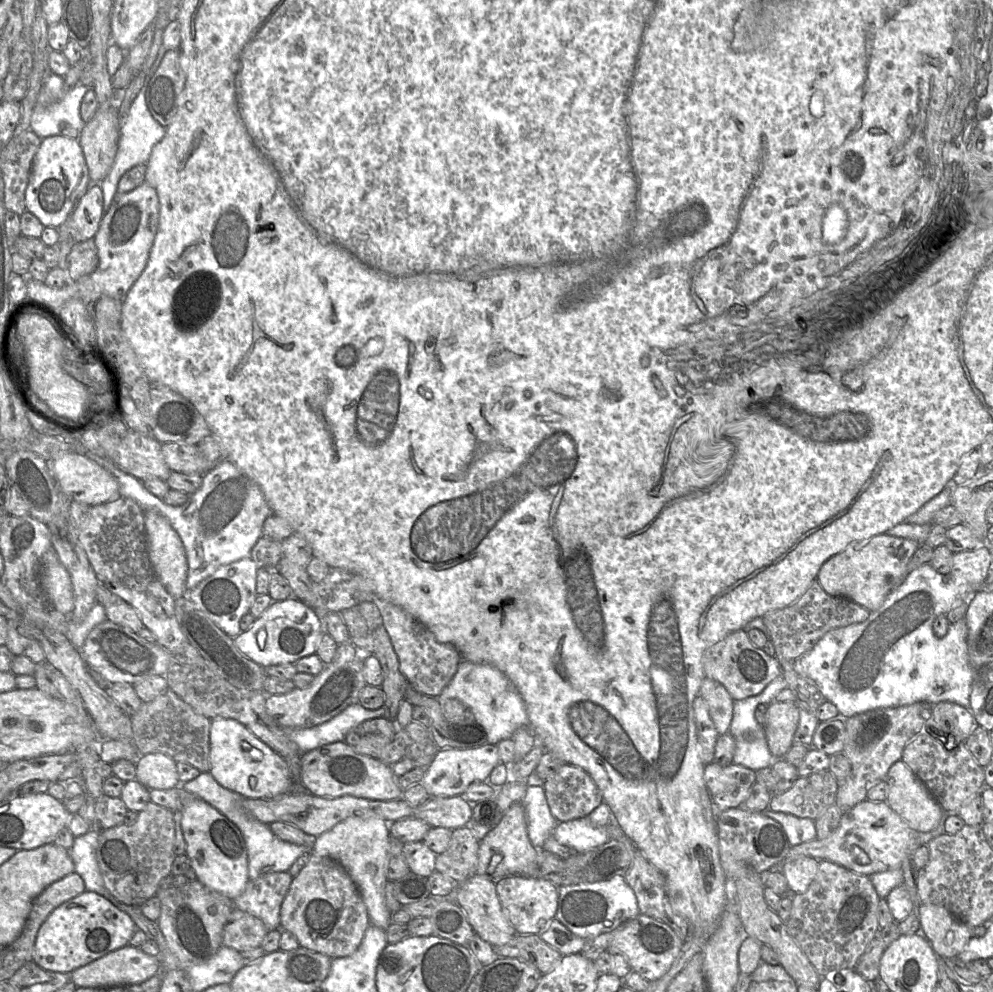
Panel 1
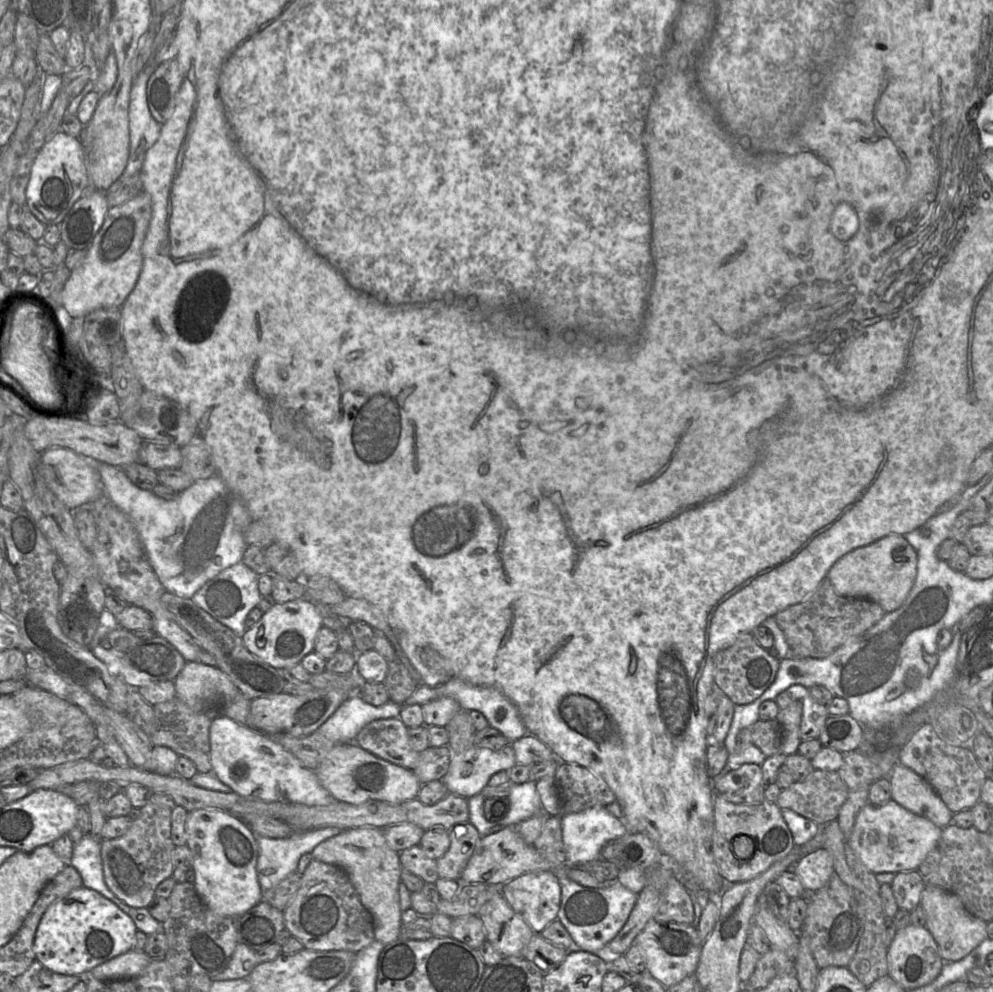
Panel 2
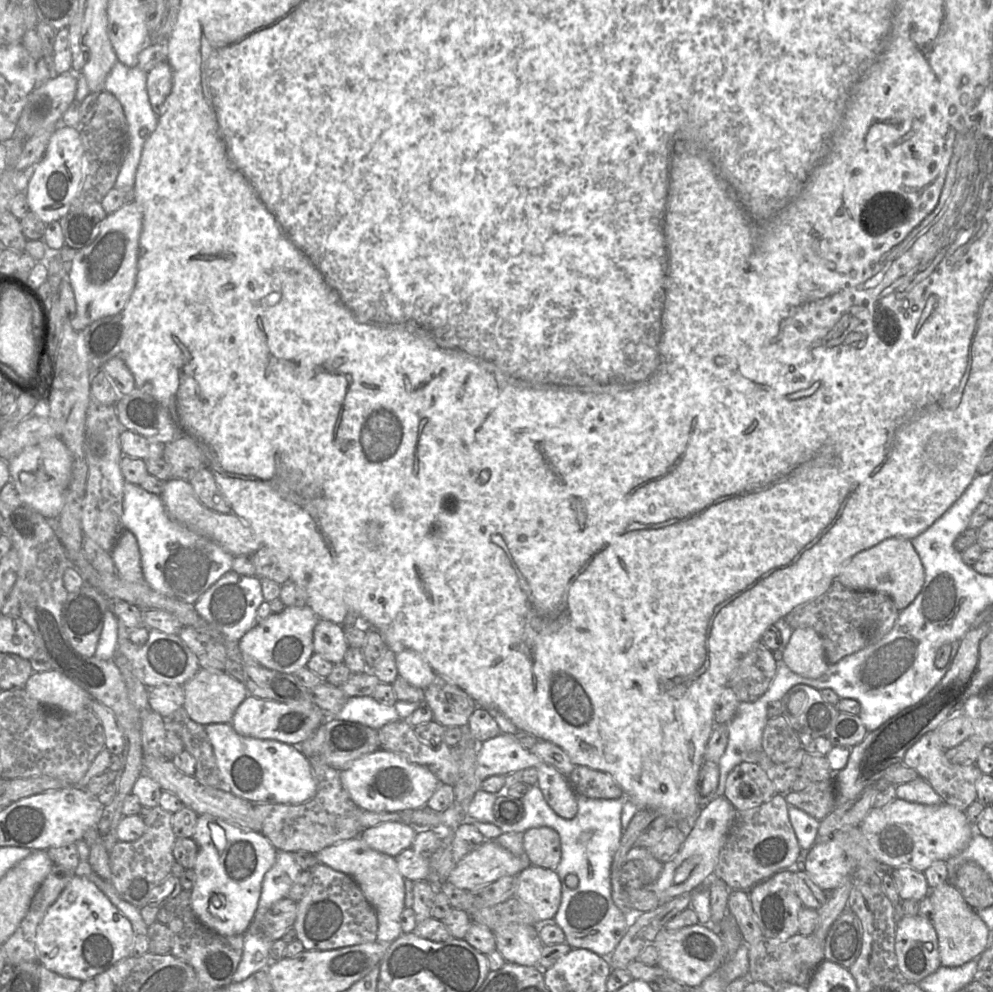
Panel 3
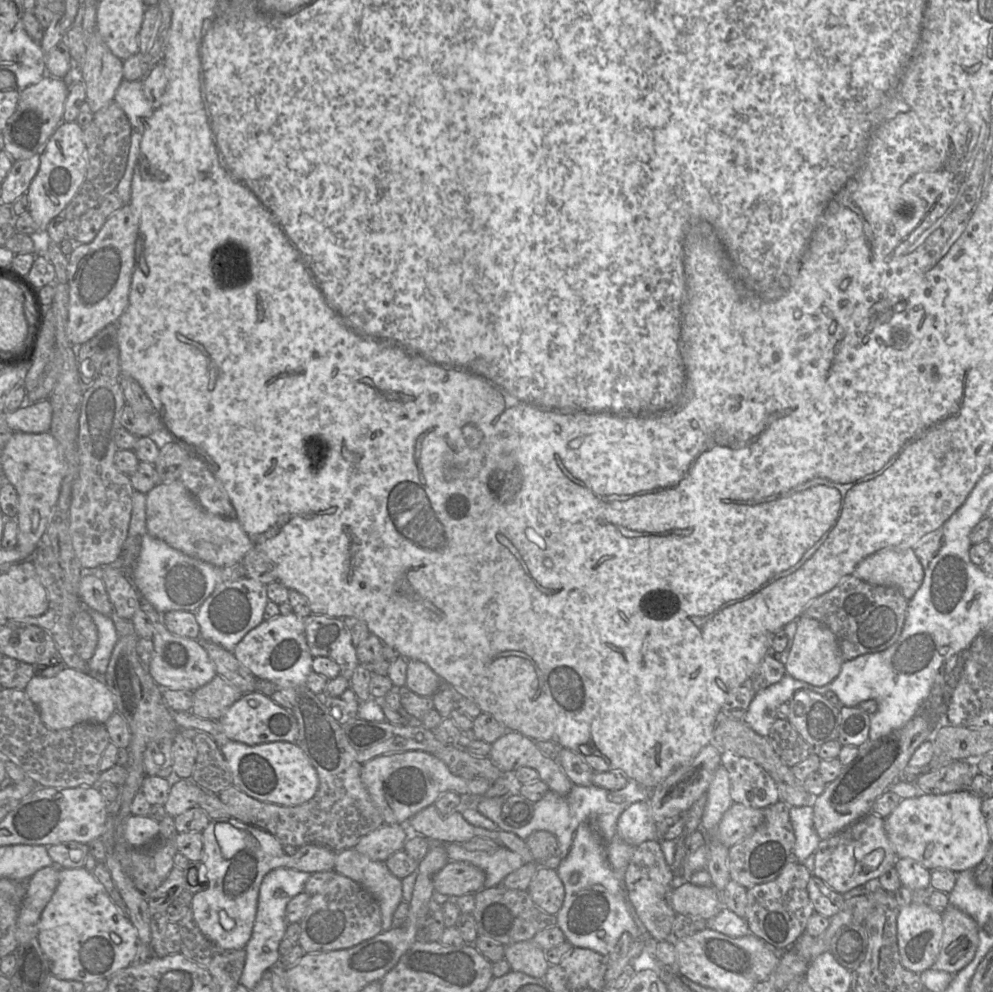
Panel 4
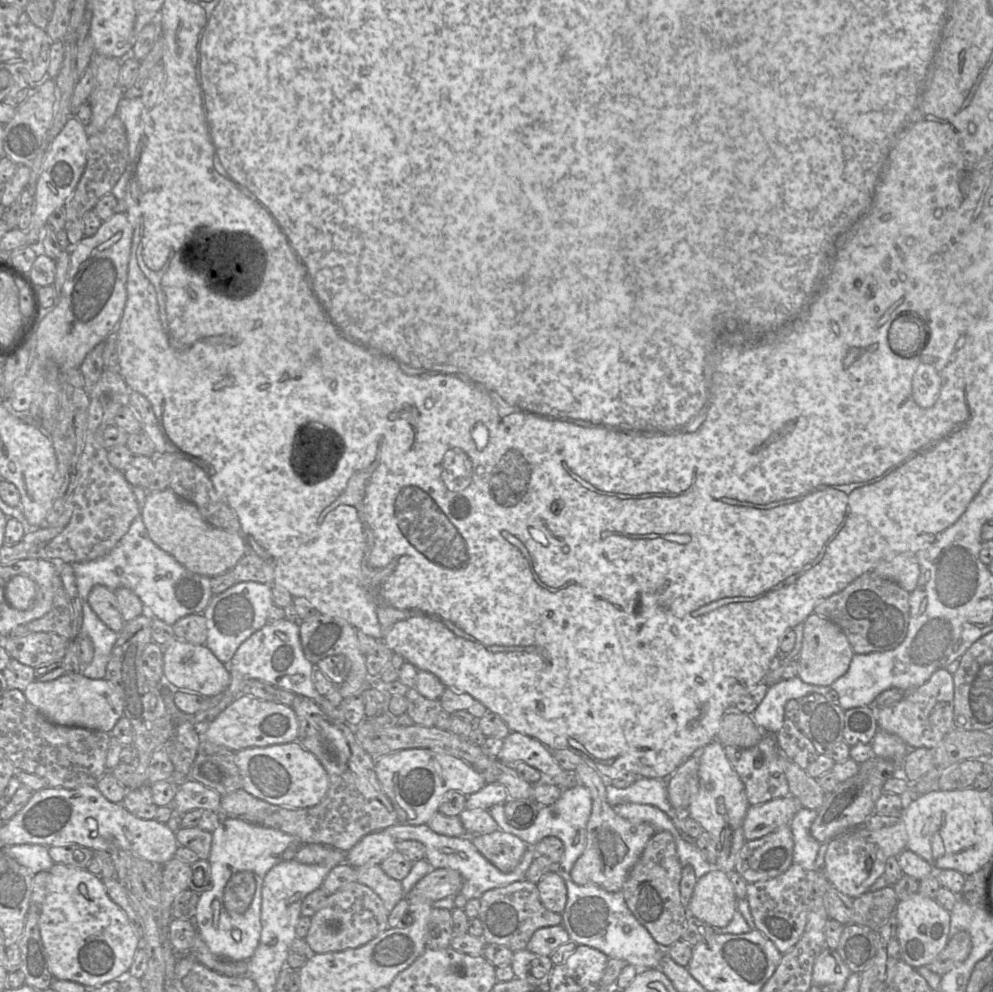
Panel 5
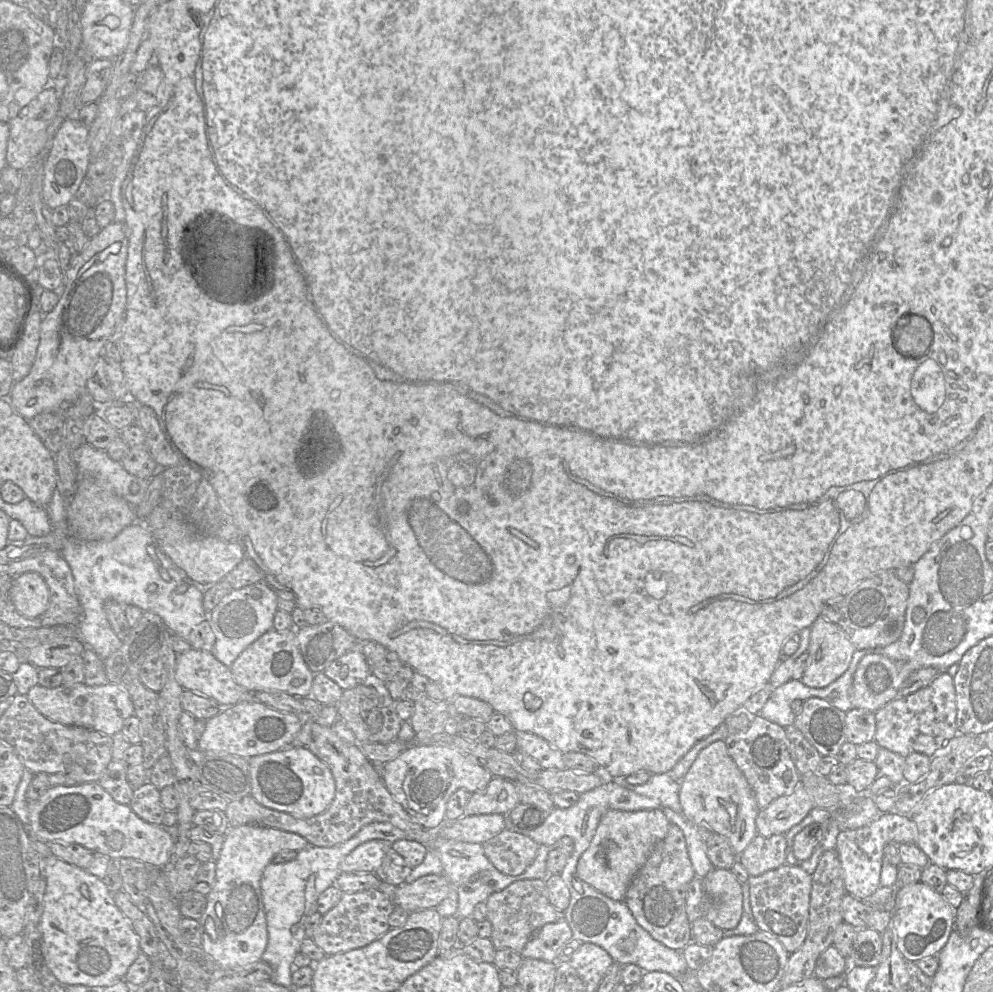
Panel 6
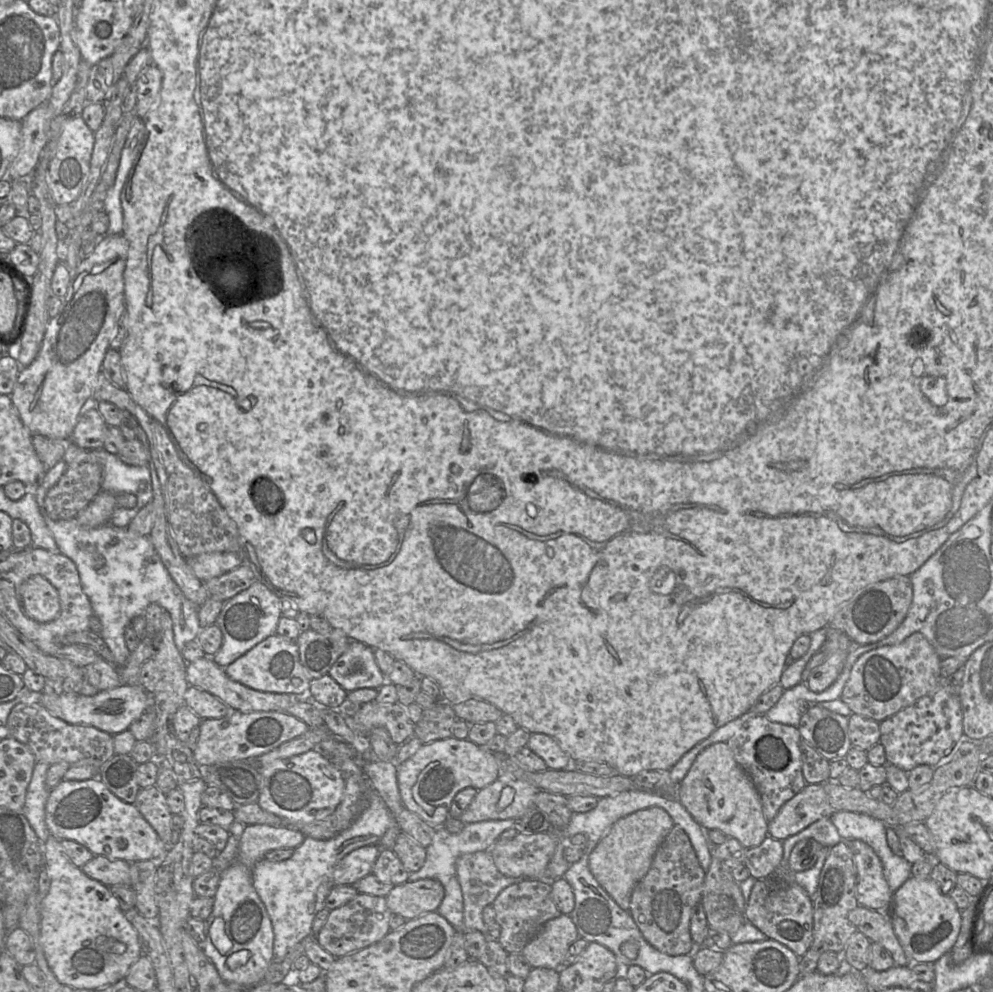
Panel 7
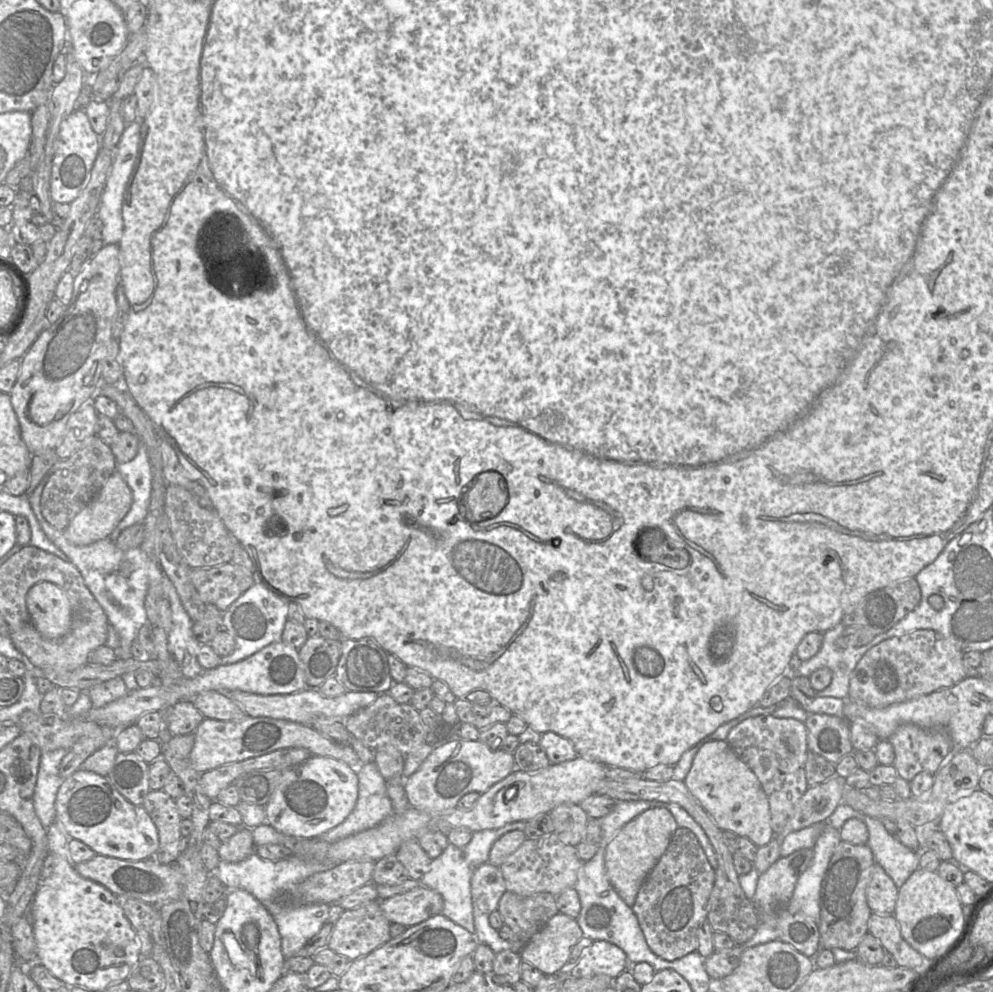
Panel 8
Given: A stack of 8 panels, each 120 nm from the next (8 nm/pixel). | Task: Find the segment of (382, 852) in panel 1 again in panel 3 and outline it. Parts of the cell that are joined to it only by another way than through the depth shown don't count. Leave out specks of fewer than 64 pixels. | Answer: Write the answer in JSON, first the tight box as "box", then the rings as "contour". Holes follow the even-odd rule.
{"box":[315,836,405,944],"contour":[[[360,836],[348,839],[315,854],[319,863],[343,872],[359,885],[367,901],[376,910],[378,918],[377,941],[390,944],[402,934],[401,914],[405,907],[405,878],[400,873],[394,857],[370,848]]]}

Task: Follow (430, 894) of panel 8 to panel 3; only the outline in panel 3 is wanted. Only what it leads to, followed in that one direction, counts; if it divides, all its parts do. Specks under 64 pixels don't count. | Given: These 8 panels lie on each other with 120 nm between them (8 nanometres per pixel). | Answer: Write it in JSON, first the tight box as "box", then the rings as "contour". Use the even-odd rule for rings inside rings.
{"box":[447,840,530,891],"contour":[[[486,840],[458,862],[447,882],[472,891],[501,877],[518,875],[530,865],[526,854],[515,856],[494,840]]]}

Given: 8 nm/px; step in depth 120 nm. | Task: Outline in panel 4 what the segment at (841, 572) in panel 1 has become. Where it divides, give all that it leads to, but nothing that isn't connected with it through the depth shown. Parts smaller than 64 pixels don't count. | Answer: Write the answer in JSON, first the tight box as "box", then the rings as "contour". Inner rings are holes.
{"box":[851,548,924,600],"contour":[[[885,548],[864,558],[851,575],[873,585],[896,587],[910,600],[924,580],[924,569],[913,548]]]}

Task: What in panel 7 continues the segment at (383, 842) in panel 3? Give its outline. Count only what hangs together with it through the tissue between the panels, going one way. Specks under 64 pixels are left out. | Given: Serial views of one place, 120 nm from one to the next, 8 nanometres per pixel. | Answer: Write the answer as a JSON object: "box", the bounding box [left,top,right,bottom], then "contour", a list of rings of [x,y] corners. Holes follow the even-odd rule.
{"box":[333,845,380,886],"contour":[[[367,845],[347,854],[333,871],[333,886],[353,885],[358,880],[372,874],[380,854],[378,845]]]}

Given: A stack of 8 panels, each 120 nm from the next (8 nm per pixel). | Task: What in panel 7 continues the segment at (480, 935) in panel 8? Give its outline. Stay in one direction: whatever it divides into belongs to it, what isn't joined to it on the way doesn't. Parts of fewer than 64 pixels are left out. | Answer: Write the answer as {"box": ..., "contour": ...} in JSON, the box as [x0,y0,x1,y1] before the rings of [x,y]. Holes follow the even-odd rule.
{"box":[456,851,522,936],"contour":[[[489,851],[461,855],[456,860],[456,872],[463,894],[464,930],[477,930],[486,936],[487,925],[483,921],[483,909],[492,905],[502,890],[522,881],[522,878],[507,877],[500,873]]]}

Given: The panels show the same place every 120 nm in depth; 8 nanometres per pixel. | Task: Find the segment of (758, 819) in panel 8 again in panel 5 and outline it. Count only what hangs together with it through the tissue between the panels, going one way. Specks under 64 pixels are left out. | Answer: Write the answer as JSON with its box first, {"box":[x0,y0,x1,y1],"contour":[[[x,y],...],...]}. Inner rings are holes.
{"box":[686,739,750,874],"contour":[[[716,739],[704,747],[699,758],[699,790],[686,812],[716,843],[718,858],[713,868],[729,874],[734,870],[737,855],[746,842],[743,822],[750,804],[744,784],[729,763],[724,747]]]}

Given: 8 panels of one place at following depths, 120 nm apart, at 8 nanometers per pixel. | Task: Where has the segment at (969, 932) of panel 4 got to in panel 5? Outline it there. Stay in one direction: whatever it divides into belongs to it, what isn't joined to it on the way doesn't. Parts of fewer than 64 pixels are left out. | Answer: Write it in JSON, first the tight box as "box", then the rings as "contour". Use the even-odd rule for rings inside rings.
{"box":[926,931,972,976],"contour":[[[960,931],[949,939],[945,948],[926,967],[940,976],[965,961],[972,949],[970,934]]]}

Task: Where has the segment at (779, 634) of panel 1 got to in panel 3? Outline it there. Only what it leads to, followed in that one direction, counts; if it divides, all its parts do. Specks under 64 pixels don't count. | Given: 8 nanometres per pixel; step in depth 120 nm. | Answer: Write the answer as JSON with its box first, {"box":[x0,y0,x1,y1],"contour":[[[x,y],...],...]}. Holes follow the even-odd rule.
{"box":[783,579,899,664],"contour":[[[835,579],[821,596],[798,605],[783,617],[793,628],[811,627],[822,638],[829,664],[880,641],[893,628],[899,610],[892,598],[875,591],[856,591]]]}

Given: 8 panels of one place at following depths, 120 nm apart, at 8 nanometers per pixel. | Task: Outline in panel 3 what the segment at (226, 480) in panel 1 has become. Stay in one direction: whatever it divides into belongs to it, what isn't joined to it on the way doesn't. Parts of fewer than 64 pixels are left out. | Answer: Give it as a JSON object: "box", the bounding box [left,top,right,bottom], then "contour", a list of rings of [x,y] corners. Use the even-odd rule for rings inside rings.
{"box":[122,481,234,604],"contour":[[[125,481],[124,485],[124,498],[123,498],[123,516],[122,522],[124,530],[128,530],[134,534],[137,539],[139,550],[140,550],[140,558],[141,558],[141,565],[142,565],[142,572],[145,582],[155,591],[164,594],[168,597],[176,598],[181,601],[184,601],[189,604],[194,604],[201,595],[216,581],[218,581],[224,574],[232,569],[232,563],[234,560],[234,556],[229,552],[225,551],[220,545],[212,541],[211,539],[190,530],[189,528],[185,527],[181,523],[174,520],[166,511],[165,506],[161,500],[160,495],[152,494],[146,490],[144,490],[140,485],[131,484]]]}

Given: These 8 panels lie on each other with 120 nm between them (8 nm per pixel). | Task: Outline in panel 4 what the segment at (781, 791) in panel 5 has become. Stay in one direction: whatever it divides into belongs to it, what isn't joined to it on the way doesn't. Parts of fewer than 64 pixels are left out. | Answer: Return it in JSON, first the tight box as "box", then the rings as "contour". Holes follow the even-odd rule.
{"box":[721,751,780,809],"contour":[[[722,751],[721,764],[728,771],[734,803],[764,809],[780,800],[776,783],[755,761]]]}

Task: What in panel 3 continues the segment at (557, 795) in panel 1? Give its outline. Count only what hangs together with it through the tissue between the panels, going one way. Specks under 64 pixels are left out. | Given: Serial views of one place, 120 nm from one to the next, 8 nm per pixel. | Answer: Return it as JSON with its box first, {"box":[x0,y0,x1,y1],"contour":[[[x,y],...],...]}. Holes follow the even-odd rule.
{"box":[566,765,624,799],"contour":[[[575,765],[566,777],[576,795],[591,799],[617,799],[624,796],[622,788],[607,772]]]}

